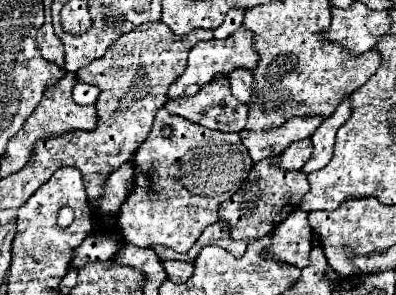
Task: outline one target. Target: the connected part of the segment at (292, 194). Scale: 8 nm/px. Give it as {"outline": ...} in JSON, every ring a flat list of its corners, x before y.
{"outline":[[272,155,268,159,262,159,258,163,252,165,248,177,244,179,240,191,236,191,230,199,226,199,220,205,220,219,230,223,230,235,232,239,258,239,270,231,274,231,274,227,278,227,278,223,282,219,286,219,286,215,290,215,292,211,298,209,298,203,302,199,302,195,306,195,306,191,310,189,310,183,306,179,304,171,284,171,282,167,278,167,280,157]]}

